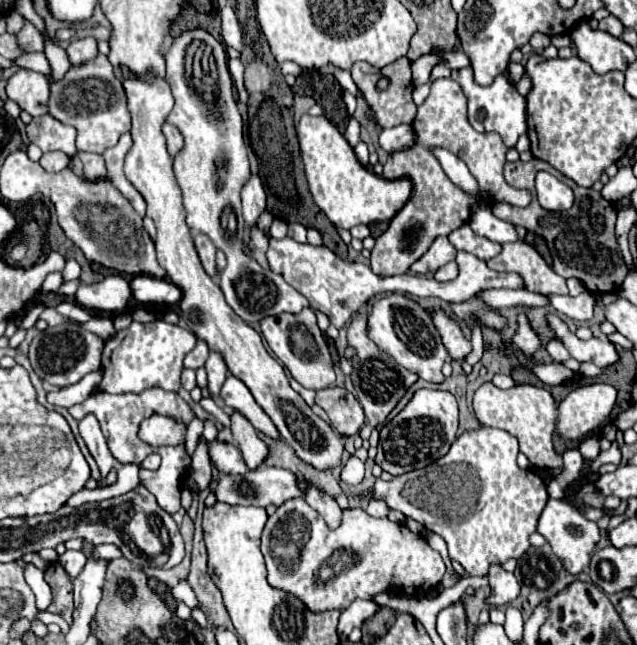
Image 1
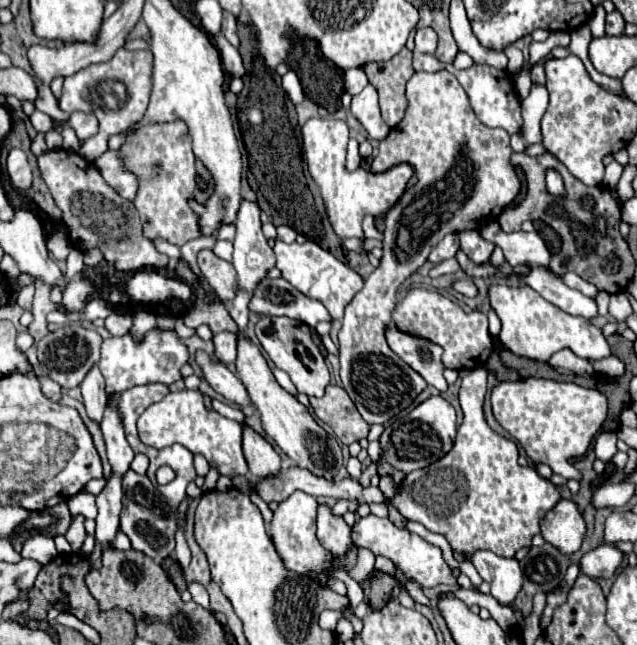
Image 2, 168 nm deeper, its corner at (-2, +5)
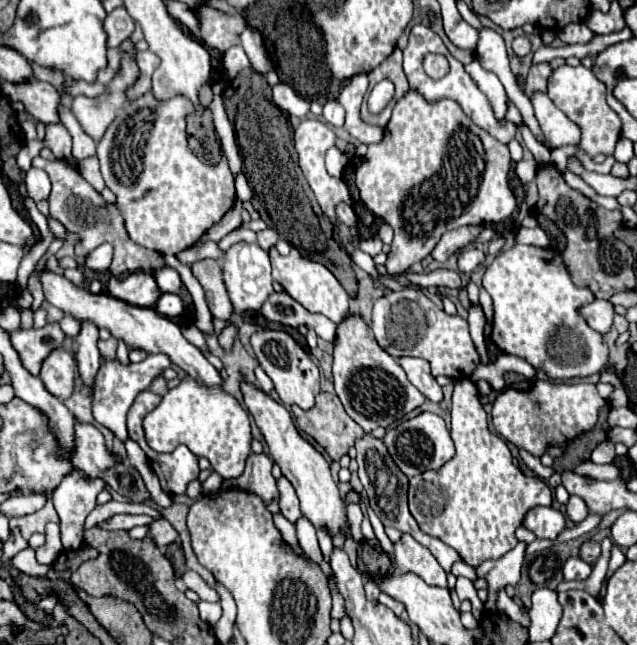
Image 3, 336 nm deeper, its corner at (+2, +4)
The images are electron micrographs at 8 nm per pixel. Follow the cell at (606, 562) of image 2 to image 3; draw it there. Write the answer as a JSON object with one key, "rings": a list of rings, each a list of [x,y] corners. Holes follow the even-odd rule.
{"rings":[[[570,557],[564,565],[564,579],[566,581],[584,581],[592,573],[592,567],[582,557]]]}

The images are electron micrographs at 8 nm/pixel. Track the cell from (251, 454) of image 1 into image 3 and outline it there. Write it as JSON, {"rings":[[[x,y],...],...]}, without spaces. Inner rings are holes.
{"rings":[[[250,453],[246,461],[244,473],[234,481],[224,481],[224,487],[238,487],[262,497],[262,501],[270,501],[278,497],[276,479],[272,477],[272,459],[266,453]]]}

